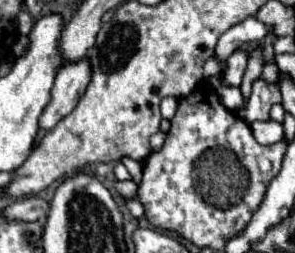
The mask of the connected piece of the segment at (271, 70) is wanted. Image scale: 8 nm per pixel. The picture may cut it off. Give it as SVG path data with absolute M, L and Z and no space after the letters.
M271 62L263 65L262 79L264 79L266 83L270 83L270 85L277 83L278 76L279 69L275 63Z

